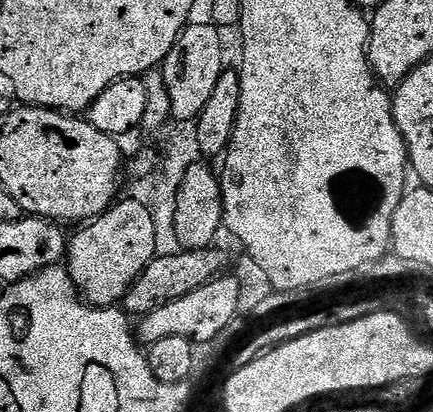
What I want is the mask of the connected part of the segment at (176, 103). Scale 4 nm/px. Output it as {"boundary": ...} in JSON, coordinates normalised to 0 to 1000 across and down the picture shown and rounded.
{"boundary":[[[487,56],[453,58],[436,58],[416,83],[374,160],[383,221],[393,221],[397,284],[416,299],[455,291],[462,272],[483,248],[485,231],[492,228],[506,187],[520,177],[510,146],[503,70]]]}

